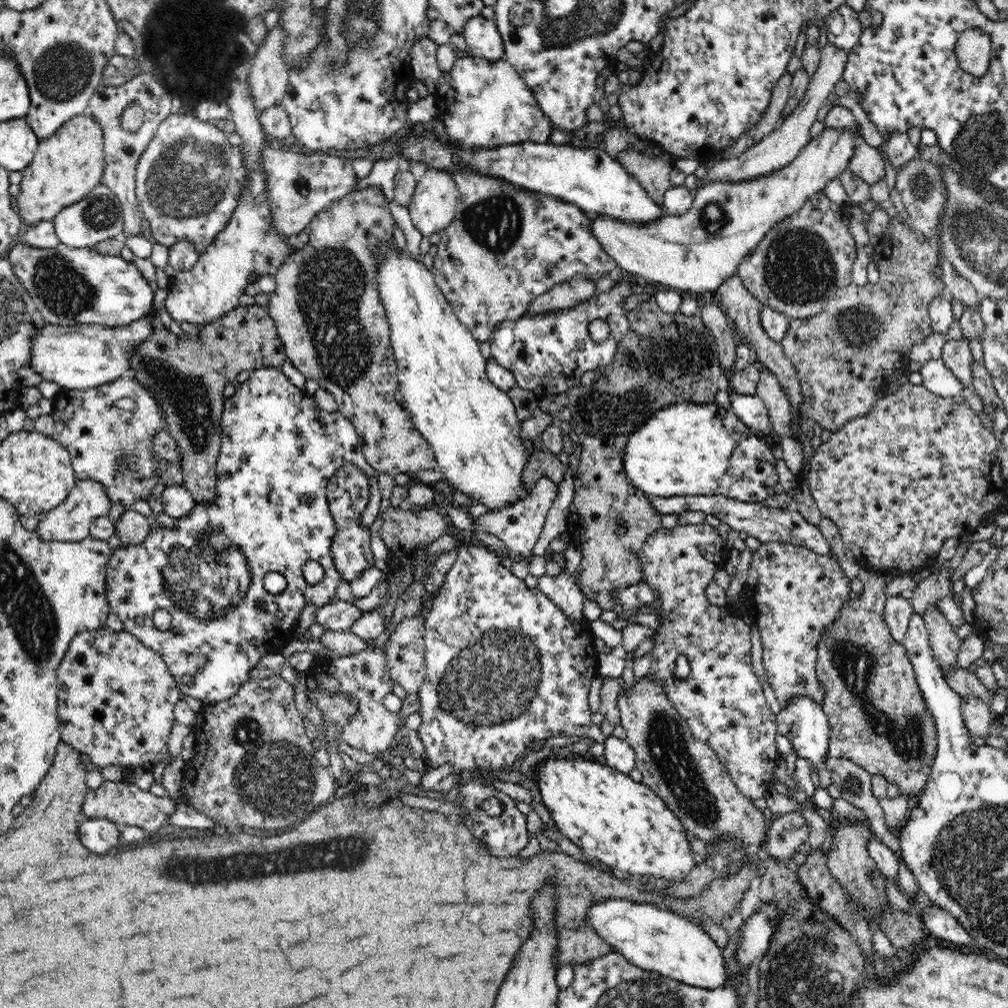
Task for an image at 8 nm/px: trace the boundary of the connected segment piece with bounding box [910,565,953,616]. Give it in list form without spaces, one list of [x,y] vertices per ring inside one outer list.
[[[945,565],[945,569],[936,573],[932,572],[927,578],[918,582],[913,589],[913,595],[911,598],[911,605],[913,612],[923,616],[926,612],[926,608],[930,608],[932,604],[935,604],[937,600],[946,596],[952,596],[952,578],[949,579],[948,571],[950,569]]]

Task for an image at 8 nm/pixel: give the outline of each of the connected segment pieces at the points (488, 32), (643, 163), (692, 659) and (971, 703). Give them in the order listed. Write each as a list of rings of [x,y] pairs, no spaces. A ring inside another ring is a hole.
[[[482,15],[468,18],[462,36],[468,45],[467,52],[470,56],[486,60],[505,59],[505,47],[496,21]]]
[[[627,149],[617,154],[616,160],[642,185],[642,188],[644,188],[655,204],[663,206],[663,196],[669,188],[673,187],[669,179],[669,174],[672,170],[669,163],[674,164],[674,158],[665,152],[661,153],[660,156],[646,156],[640,151]]]
[[[706,522],[696,525],[677,524],[668,530],[662,527],[642,544],[640,561],[644,572],[641,580],[648,584],[652,591],[656,591],[654,604],[646,609],[654,611],[659,608],[661,615],[656,614],[656,616],[662,621],[658,634],[654,634],[655,645],[650,651],[653,661],[648,675],[664,685],[666,695],[672,700],[676,711],[690,725],[694,736],[708,744],[719,756],[725,772],[729,773],[741,794],[750,799],[758,799],[766,797],[772,788],[775,783],[775,769],[783,761],[775,742],[779,734],[776,715],[772,713],[764,696],[762,682],[752,668],[751,625],[744,623],[740,618],[736,618],[736,622],[728,620],[728,624],[722,622],[722,610],[708,610],[710,602],[705,591],[716,570],[720,570],[726,564],[730,551],[726,542],[720,537],[718,528]],[[679,654],[684,654],[689,660],[690,672],[686,678],[678,678],[674,674],[676,657]]]
[[[964,696],[961,701],[961,715],[968,732],[978,738],[990,737],[990,727],[998,719],[990,712],[990,707],[975,696]]]

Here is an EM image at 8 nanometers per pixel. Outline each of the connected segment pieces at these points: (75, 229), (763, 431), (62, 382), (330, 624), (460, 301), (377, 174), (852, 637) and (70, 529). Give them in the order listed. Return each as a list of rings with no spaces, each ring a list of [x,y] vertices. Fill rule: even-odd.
[[[101,183],[92,188],[90,194],[80,202],[62,208],[52,223],[61,243],[72,248],[90,248],[103,240],[121,237],[123,208],[115,194]]]
[[[733,390],[729,395],[732,402],[731,410],[744,424],[748,425],[748,428],[762,437],[766,437],[770,433],[774,435],[767,408],[759,397],[756,395],[744,396]]]
[[[168,288],[158,289],[151,314],[124,327],[102,327],[98,324],[62,326],[48,323],[32,340],[28,366],[38,372],[42,380],[52,380],[67,391],[86,391],[110,384],[118,378],[130,377],[132,348],[151,338],[154,321],[157,321],[156,314],[165,310],[166,298]]]
[[[335,600],[334,602],[321,606],[316,611],[316,621],[322,624],[326,631],[346,632],[360,618],[363,613],[348,601]]]
[[[467,168],[456,170],[452,176],[460,201],[450,226],[439,231],[438,254],[434,257],[431,273],[460,323],[478,342],[489,341],[501,323],[519,320],[538,296],[552,288],[572,278],[586,278],[596,283],[618,266],[592,236],[592,217],[579,206],[558,200],[556,196],[527,191],[499,178],[482,176]]]
[[[399,150],[396,155],[391,158],[374,161],[371,173],[365,178],[358,179],[353,191],[361,191],[367,187],[380,186],[383,190],[382,193],[386,198],[386,202],[395,200],[394,177],[405,165],[406,160]]]
[[[865,566],[859,570],[859,578],[863,584],[863,593],[859,599],[850,600],[839,610],[837,619],[832,621],[831,627],[828,627],[820,636],[817,644],[817,663],[816,674],[820,686],[823,688],[823,711],[829,720],[830,744],[828,748],[829,758],[848,759],[858,765],[865,772],[872,775],[880,775],[890,784],[896,784],[899,795],[906,795],[908,798],[920,797],[928,777],[931,774],[931,765],[937,752],[937,728],[931,712],[926,708],[923,696],[921,695],[912,663],[908,658],[903,643],[896,642],[889,631],[888,625],[884,620],[883,610],[886,602],[886,585],[894,578],[897,573],[879,570],[874,566]]]
[[[91,478],[77,480],[68,498],[60,506],[46,513],[37,526],[36,532],[44,542],[80,542],[90,536],[89,526],[92,520],[107,515],[112,505],[113,502],[108,498],[107,490],[101,482]]]

